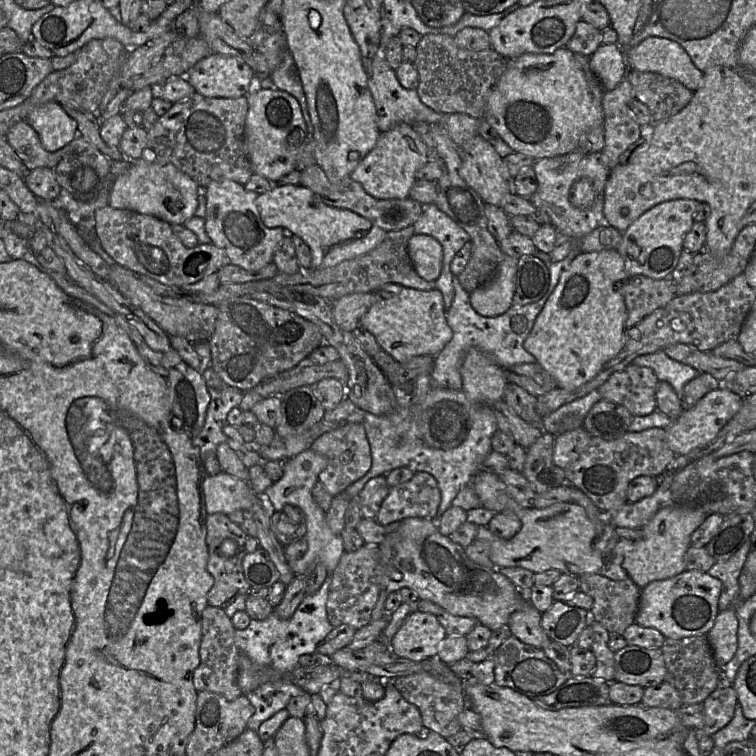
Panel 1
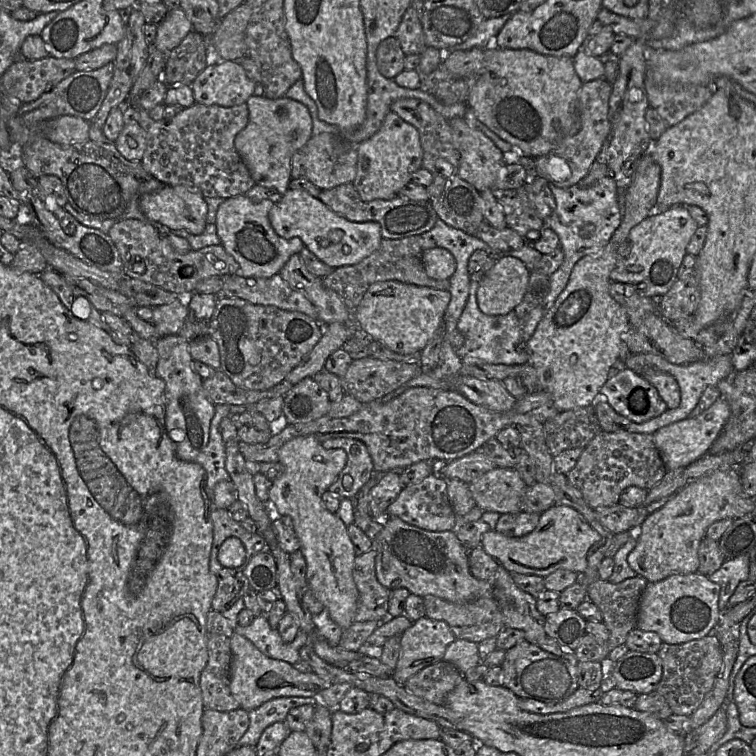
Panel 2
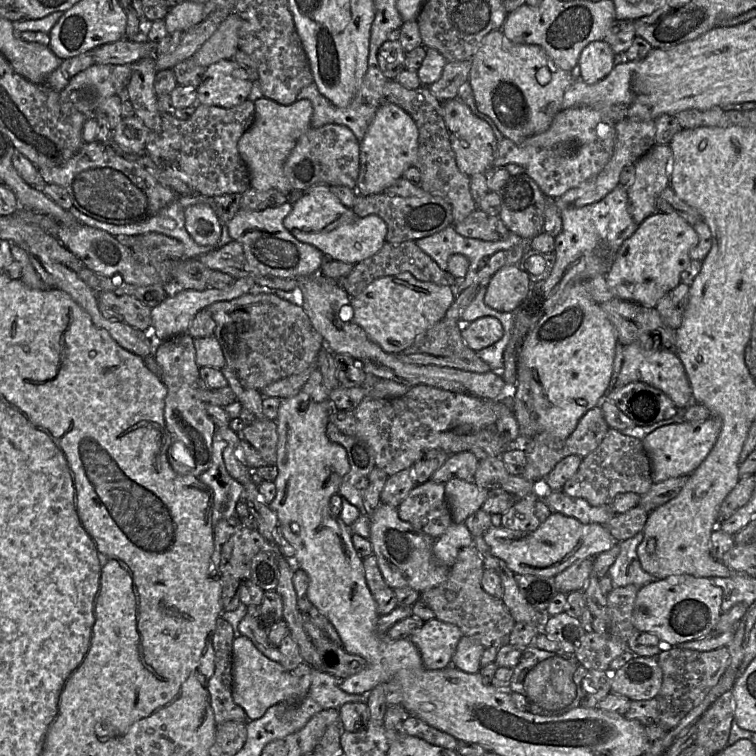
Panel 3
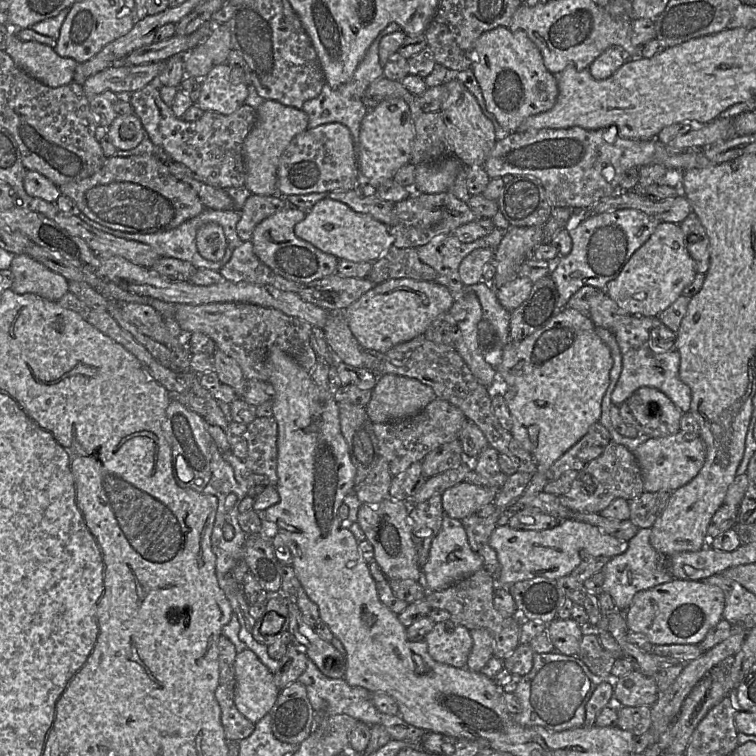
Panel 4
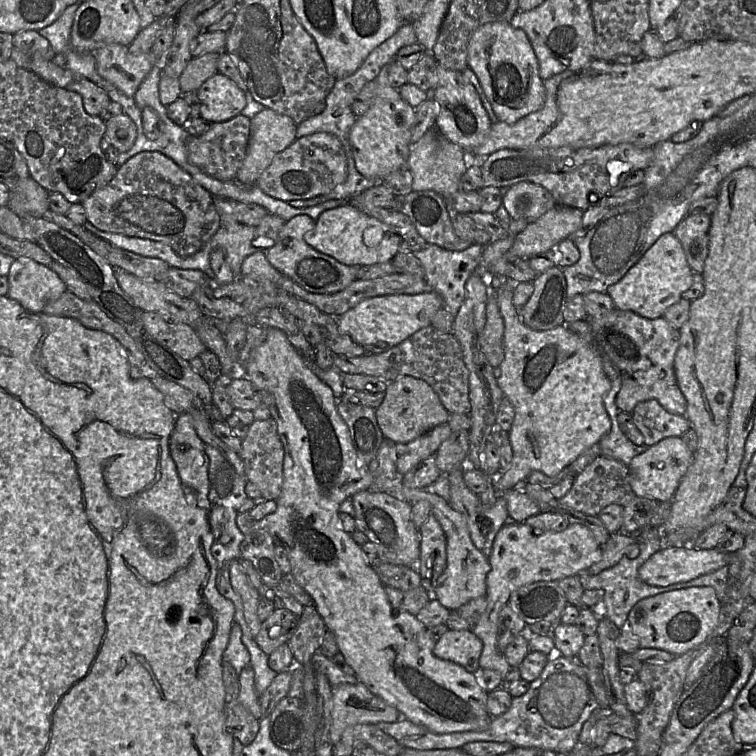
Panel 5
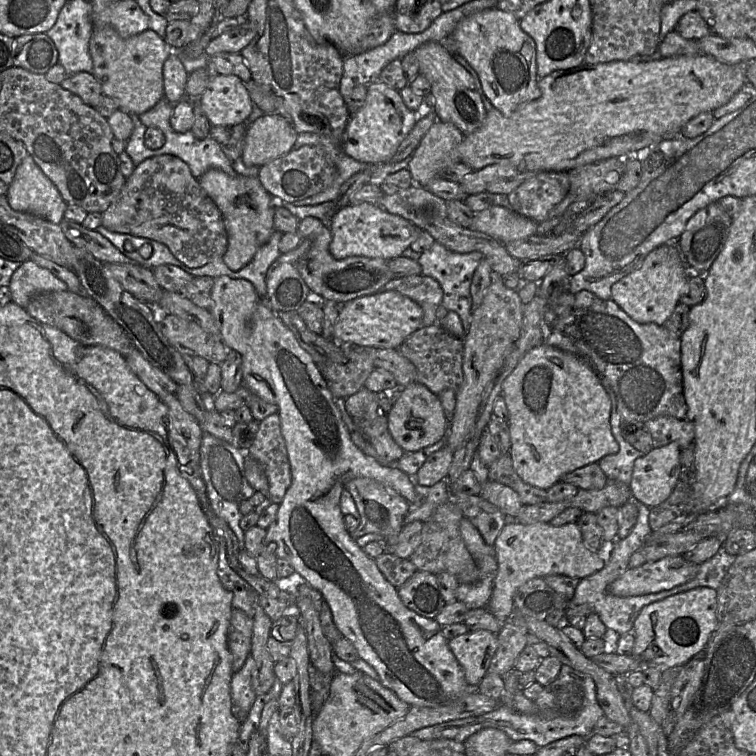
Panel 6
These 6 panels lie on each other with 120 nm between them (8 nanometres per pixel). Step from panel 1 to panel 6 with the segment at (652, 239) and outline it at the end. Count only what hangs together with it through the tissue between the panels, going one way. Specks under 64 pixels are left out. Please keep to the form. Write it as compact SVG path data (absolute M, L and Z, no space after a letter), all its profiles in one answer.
M666 243L651 251L637 269L612 285L611 300L639 324L654 323L664 326L680 298L688 290L689 277L683 254L677 243Z

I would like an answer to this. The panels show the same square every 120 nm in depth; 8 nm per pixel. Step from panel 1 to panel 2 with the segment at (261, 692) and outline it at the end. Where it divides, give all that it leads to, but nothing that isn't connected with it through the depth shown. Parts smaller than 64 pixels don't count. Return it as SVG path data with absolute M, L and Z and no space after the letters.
M277 697L266 701L256 709L249 711L249 727L243 737L240 739L238 746L256 747L261 734L269 725L285 721L289 710L296 706L304 704L316 705L320 702L318 697Z

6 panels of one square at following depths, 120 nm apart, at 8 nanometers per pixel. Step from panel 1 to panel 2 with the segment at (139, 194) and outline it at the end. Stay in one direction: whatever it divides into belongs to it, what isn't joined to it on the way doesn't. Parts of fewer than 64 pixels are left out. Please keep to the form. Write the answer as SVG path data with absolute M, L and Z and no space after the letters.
M164 185L158 191L141 194L139 208L148 221L161 224L170 230L184 229L193 235L200 235L207 224L208 207L205 197L183 185Z

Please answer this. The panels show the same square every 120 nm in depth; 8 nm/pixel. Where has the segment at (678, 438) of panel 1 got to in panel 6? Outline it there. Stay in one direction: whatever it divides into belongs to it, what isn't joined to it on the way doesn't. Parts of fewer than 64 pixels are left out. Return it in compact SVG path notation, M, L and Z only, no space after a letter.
M671 442L637 458L630 481L631 499L648 508L664 502L679 477L681 450L678 444Z

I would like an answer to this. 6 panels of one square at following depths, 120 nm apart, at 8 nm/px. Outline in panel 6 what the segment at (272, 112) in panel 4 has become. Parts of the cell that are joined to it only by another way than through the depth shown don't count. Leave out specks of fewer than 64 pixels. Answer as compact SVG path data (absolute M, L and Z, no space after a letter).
M264 114L248 124L242 153L245 166L261 167L289 153L298 133L279 114Z

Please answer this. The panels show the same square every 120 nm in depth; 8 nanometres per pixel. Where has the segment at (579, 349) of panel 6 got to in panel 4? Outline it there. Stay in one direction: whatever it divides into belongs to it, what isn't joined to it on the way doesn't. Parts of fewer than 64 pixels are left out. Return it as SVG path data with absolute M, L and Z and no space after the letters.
M627 315L621 319L620 325L616 326L612 333L619 345L622 354L622 371L616 387L612 393L612 402L614 405L620 405L628 399L637 389L641 387L653 387L663 392L673 404L680 409L682 413L690 411L692 394L690 388L682 382L679 377L680 354L676 346L676 341L673 346L670 346L666 351L659 351L654 349L652 345L653 328L665 326L658 316L631 316Z

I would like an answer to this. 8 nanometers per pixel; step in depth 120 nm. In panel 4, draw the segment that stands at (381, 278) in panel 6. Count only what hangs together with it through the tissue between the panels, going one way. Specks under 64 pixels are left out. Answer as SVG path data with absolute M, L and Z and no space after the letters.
M287 207L260 222L254 229L251 242L254 253L262 263L287 280L308 283L336 273L338 259L322 252L295 235L294 227L305 218L301 208Z

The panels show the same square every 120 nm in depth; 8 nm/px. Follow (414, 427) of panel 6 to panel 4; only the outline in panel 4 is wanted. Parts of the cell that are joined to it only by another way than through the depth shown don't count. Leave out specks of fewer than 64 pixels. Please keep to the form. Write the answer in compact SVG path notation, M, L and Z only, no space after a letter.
M396 374L377 378L366 411L373 423L385 423L414 415L437 396L417 379Z

